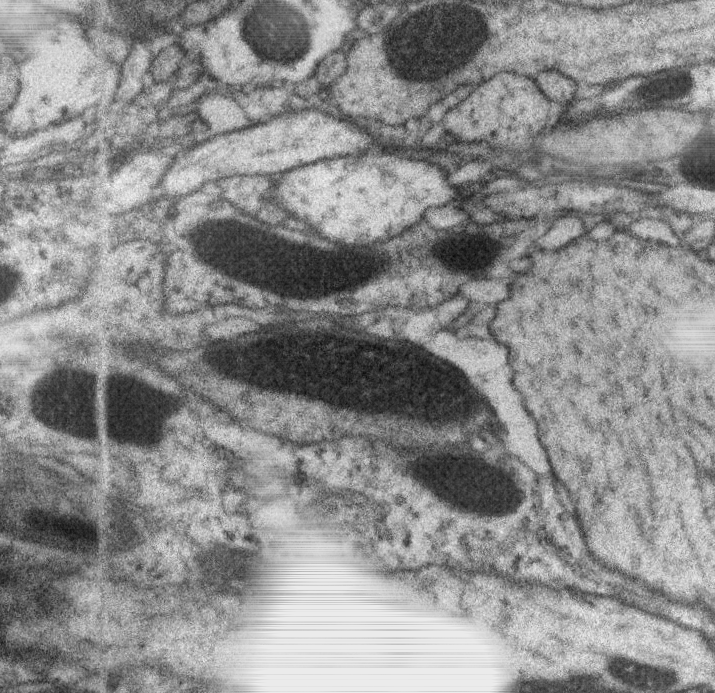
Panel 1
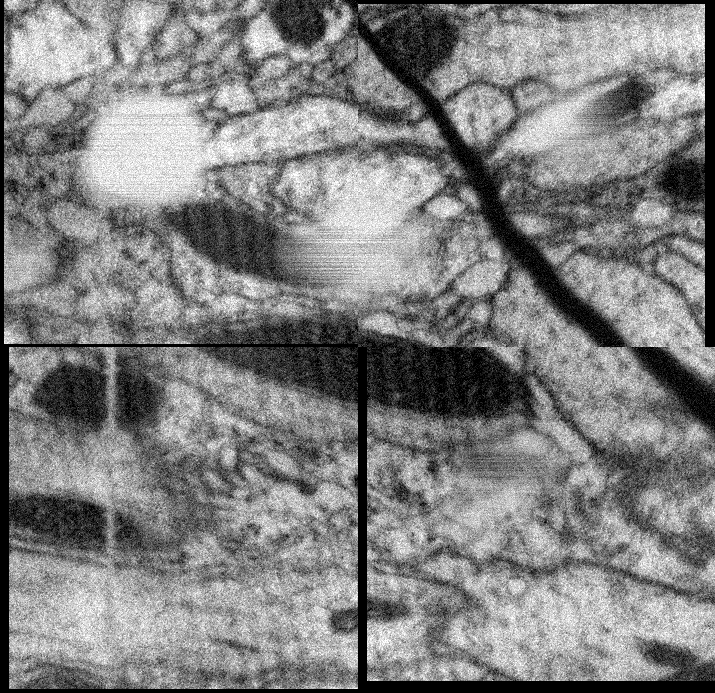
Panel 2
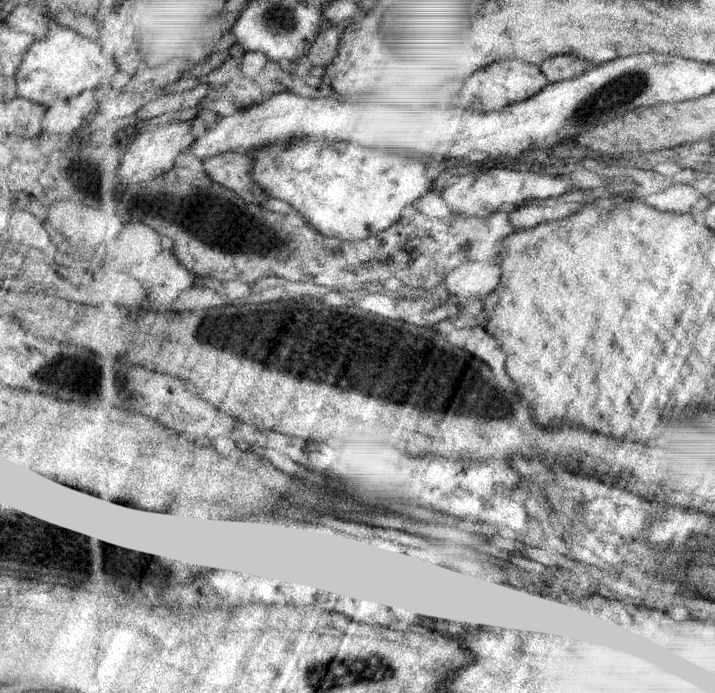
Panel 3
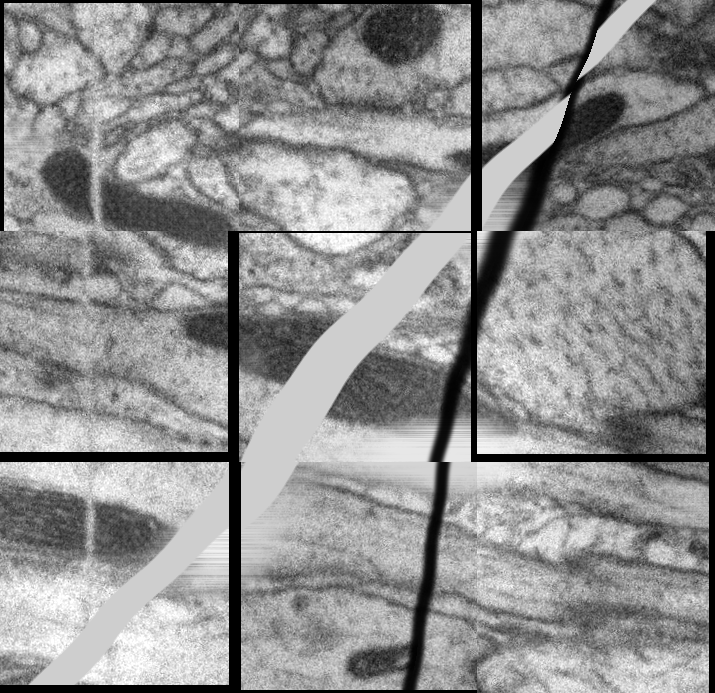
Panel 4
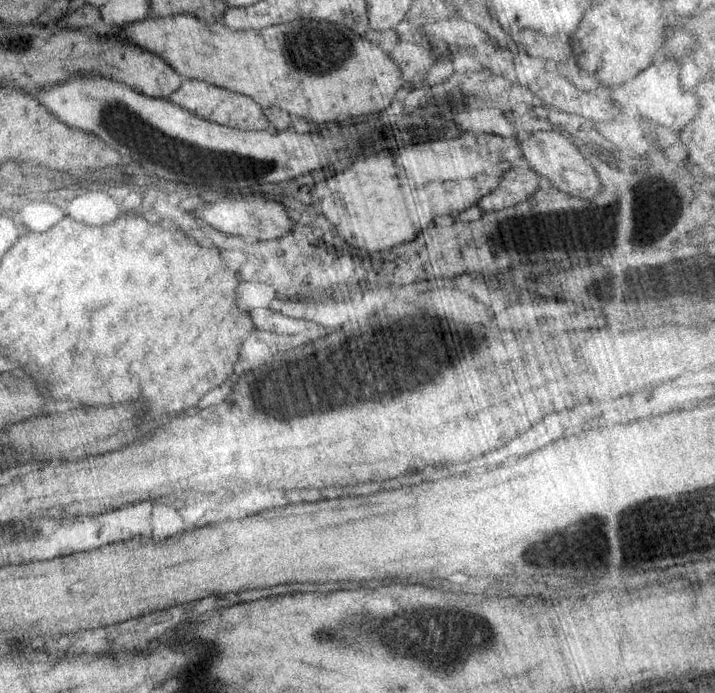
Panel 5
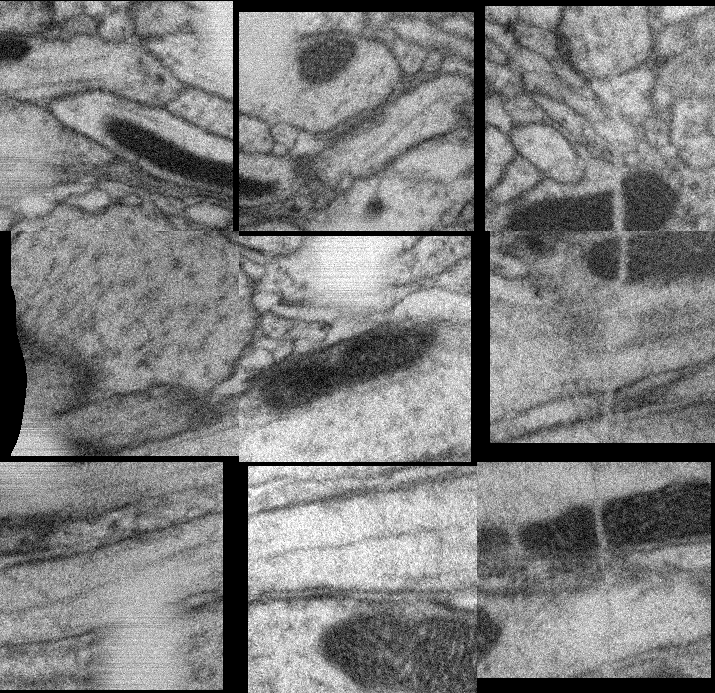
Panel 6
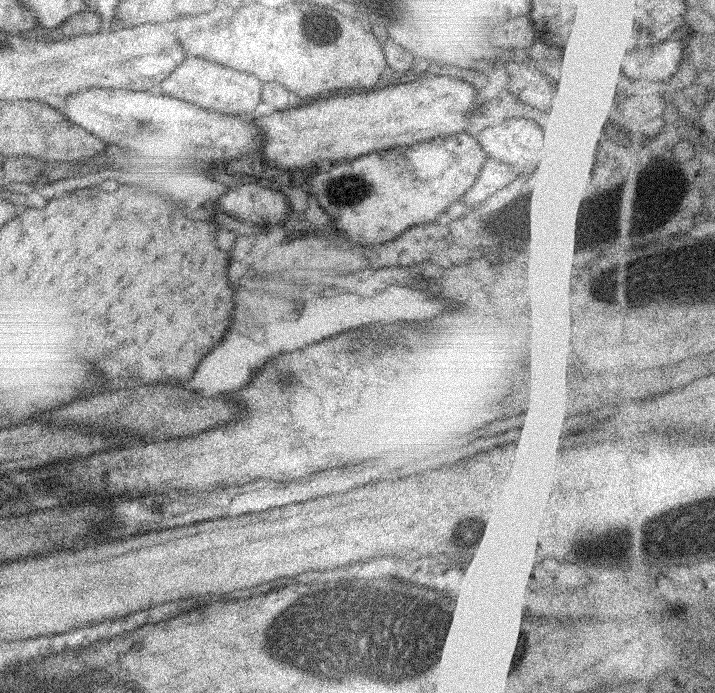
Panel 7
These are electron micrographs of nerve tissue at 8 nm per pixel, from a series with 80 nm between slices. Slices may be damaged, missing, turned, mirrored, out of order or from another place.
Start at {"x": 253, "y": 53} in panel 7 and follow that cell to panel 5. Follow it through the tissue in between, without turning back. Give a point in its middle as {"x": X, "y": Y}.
{"x": 314, "y": 70}

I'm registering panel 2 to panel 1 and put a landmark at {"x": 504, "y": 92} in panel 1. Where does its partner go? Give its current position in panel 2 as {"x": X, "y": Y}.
{"x": 476, "y": 107}

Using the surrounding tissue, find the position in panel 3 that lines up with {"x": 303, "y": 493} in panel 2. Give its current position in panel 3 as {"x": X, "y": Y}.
{"x": 298, "y": 487}

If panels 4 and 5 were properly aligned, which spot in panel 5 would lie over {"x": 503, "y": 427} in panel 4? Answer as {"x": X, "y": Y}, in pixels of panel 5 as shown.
{"x": 212, "y": 424}

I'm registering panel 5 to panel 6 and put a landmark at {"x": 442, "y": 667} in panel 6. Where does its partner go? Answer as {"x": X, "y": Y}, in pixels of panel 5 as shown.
{"x": 430, "y": 650}

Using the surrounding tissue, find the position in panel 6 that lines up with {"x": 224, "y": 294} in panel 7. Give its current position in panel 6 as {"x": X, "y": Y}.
{"x": 253, "y": 317}

